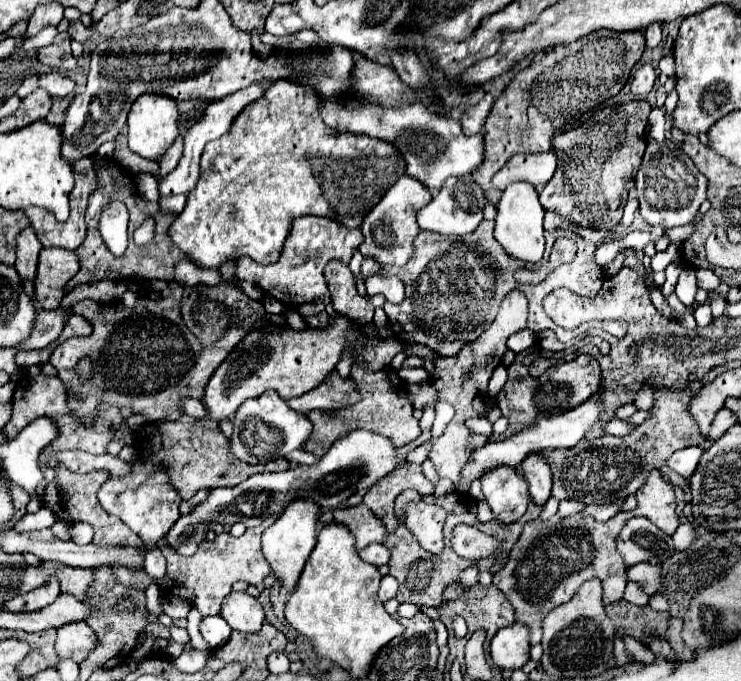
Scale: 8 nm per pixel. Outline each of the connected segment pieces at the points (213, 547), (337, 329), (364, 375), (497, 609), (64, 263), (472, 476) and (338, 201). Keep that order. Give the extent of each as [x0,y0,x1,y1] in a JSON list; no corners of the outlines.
[[112,516,276,616],[202,314,362,422],[304,362,420,458],[438,584,514,660],[34,248,80,310],[460,392,602,490],[168,78,406,268]]

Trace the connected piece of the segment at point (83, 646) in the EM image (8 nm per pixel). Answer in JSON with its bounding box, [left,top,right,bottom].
[56,622,96,662]

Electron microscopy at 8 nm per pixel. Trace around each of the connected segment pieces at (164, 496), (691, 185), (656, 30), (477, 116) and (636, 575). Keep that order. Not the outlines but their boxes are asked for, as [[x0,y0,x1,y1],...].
[[98,448,182,550],[636,140,708,228],[644,22,662,48],[460,94,494,136],[628,562,662,596]]

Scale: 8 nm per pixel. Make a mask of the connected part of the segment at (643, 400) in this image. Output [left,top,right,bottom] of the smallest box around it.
[636,388,654,410]

